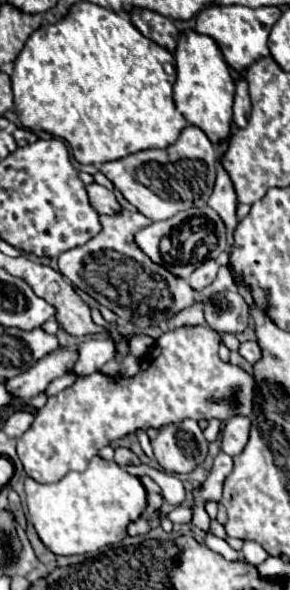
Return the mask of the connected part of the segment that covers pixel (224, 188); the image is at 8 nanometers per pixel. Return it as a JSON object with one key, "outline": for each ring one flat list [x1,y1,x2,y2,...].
{"outline":[[217,167,217,183,215,183,215,189,213,189,207,205,221,215,223,223,227,223,229,241,231,241,231,231,239,223,239,219,235,215,237,195,235,195,235,189,231,187,231,179,227,179,227,173,223,171,223,167]]}

